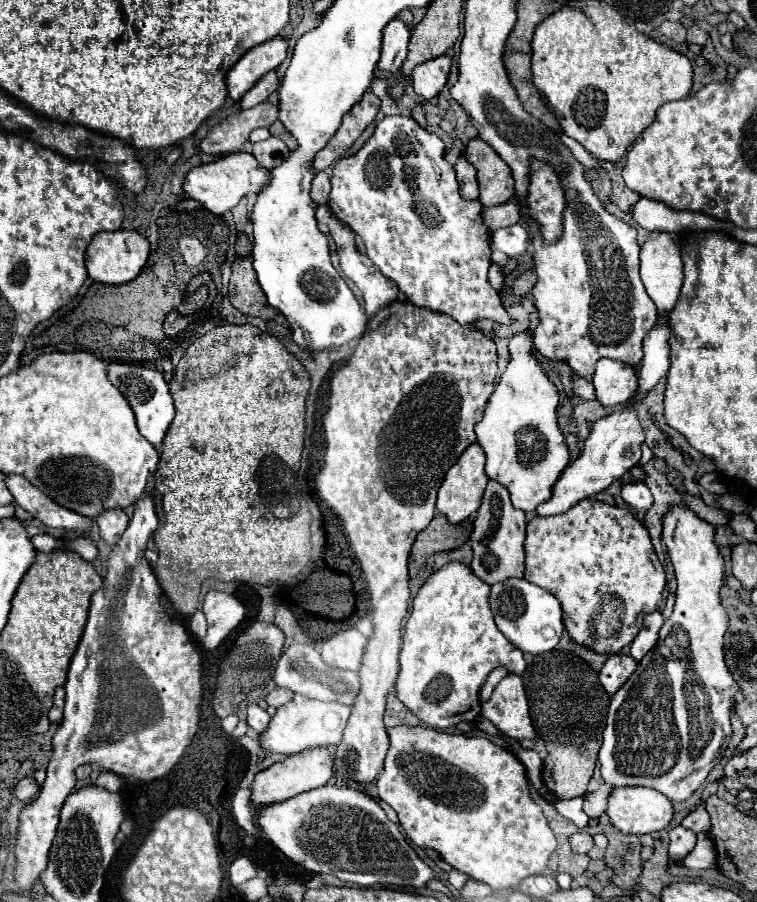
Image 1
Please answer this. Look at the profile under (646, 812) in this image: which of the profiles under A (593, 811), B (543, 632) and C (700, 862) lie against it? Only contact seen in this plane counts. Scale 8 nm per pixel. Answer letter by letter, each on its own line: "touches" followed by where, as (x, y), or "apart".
A: touches (607, 800)
B: apart
C: apart

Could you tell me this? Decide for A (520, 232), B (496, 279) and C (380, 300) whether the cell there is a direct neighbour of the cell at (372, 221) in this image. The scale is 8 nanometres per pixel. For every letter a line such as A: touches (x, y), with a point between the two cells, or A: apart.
A: touches (489, 241)
B: touches (491, 284)
C: touches (359, 249)

